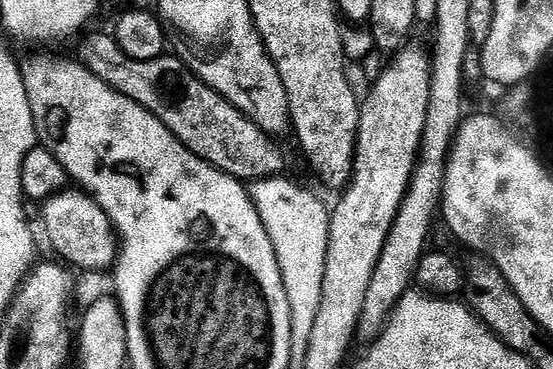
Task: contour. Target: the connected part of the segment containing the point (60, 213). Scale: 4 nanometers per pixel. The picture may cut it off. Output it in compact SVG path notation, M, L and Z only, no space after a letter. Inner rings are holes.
M66 189L44 200L42 207L45 207L41 211L45 218L45 235L66 264L78 272L108 272L116 264L119 254L117 233L105 210L92 197L80 189Z

